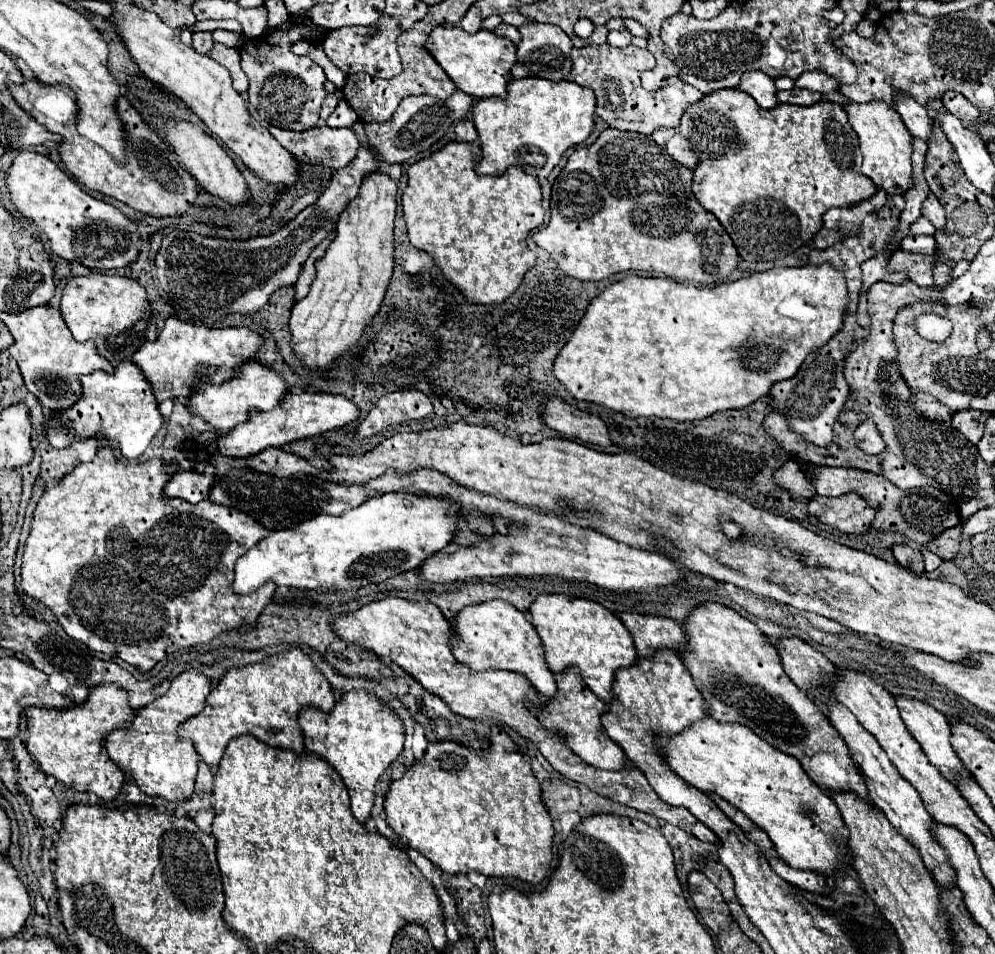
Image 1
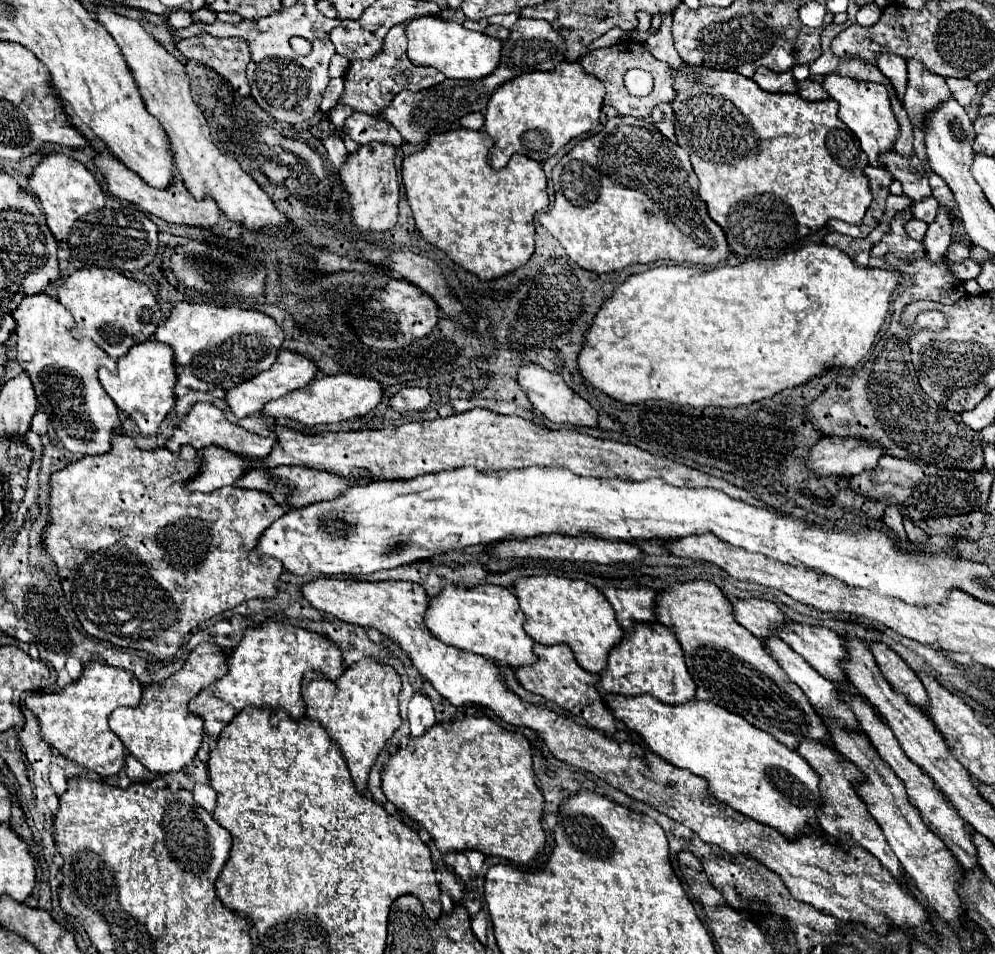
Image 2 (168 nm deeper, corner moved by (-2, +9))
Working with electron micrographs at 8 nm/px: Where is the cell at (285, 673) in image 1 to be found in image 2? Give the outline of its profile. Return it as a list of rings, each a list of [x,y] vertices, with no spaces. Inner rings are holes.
[[[265,620],[261,626],[257,628],[247,628],[239,646],[227,656],[227,674],[213,684],[211,688],[205,688],[199,696],[195,696],[189,702],[189,710],[193,714],[197,714],[203,724],[205,724],[205,732],[217,740],[219,734],[223,732],[223,728],[245,708],[245,706],[261,706],[261,708],[281,708],[285,710],[293,720],[299,720],[305,716],[305,704],[301,694],[302,680],[305,672],[321,672],[323,676],[327,676],[329,680],[337,680],[343,674],[343,662],[341,662],[341,652],[337,650],[337,646],[327,640],[325,636],[317,634],[317,632],[309,632],[291,624],[281,624],[275,620]]]

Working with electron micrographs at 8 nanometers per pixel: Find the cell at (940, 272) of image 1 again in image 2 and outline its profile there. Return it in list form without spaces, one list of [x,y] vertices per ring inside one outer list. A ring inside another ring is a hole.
[[[947,260],[947,266],[949,266],[949,270],[961,280],[961,282],[965,282],[965,280],[971,280],[973,276],[977,276],[979,274],[979,264],[977,262],[973,262],[973,260],[961,260],[961,262],[953,262],[953,260]]]

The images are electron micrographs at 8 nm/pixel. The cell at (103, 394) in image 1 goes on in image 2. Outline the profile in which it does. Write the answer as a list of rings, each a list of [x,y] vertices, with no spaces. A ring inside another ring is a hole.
[[[153,338],[137,344],[118,359],[117,374],[111,374],[107,368],[99,368],[99,382],[117,404],[119,412],[127,414],[139,426],[143,436],[153,436],[175,404],[175,368],[171,364],[171,348],[155,342]]]

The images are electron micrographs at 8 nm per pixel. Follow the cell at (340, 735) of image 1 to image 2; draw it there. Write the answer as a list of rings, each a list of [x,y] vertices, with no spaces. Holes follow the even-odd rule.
[[[361,660],[353,664],[335,682],[311,672],[307,672],[307,676],[303,678],[301,694],[305,700],[307,716],[311,720],[317,720],[327,730],[331,740],[339,746],[353,782],[357,784],[357,790],[361,794],[367,788],[367,778],[379,752],[385,748],[393,732],[401,726],[397,702],[399,690],[401,678],[397,676],[397,672],[391,666],[377,664],[375,660]]]

